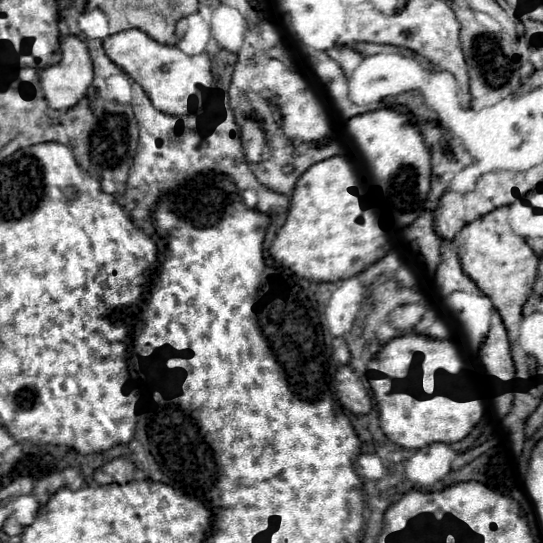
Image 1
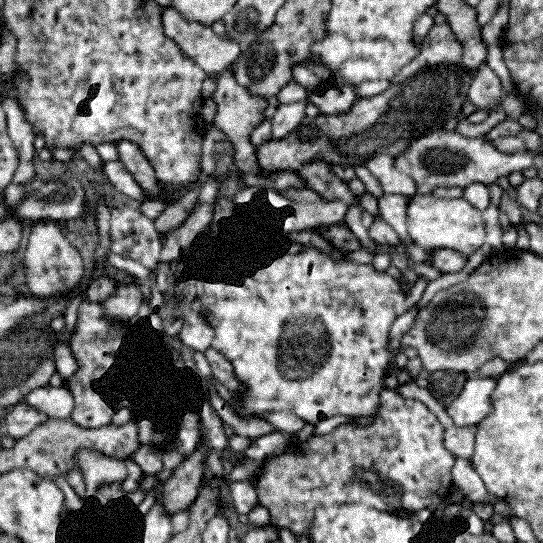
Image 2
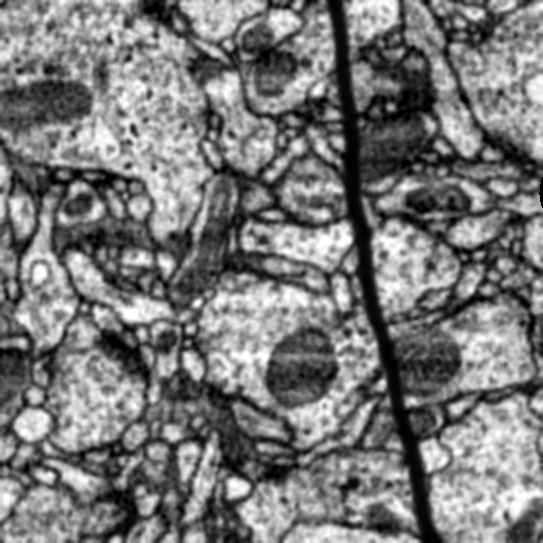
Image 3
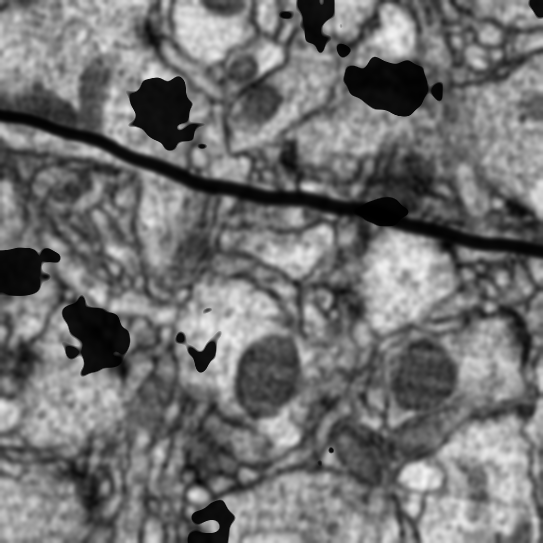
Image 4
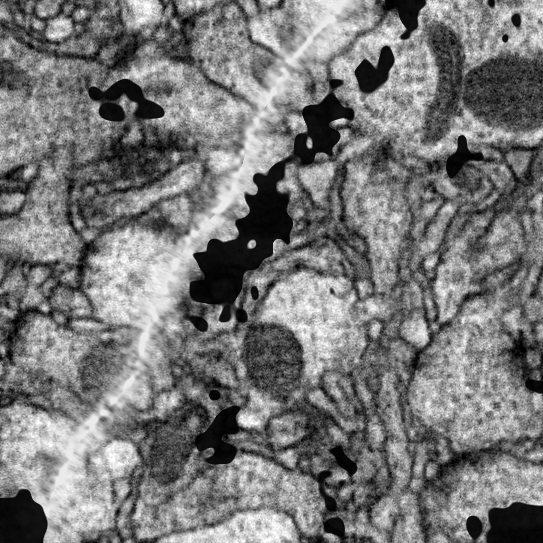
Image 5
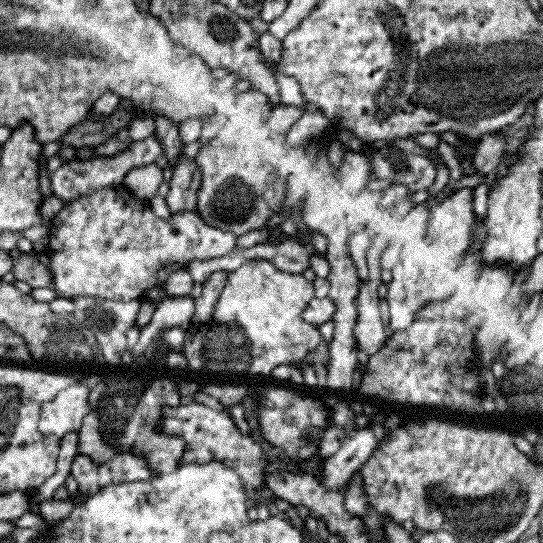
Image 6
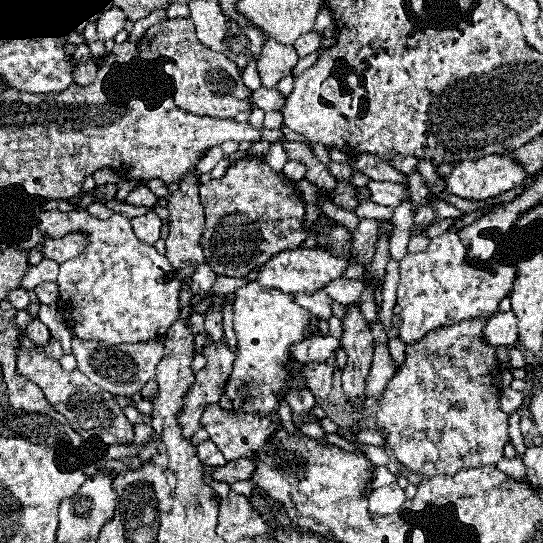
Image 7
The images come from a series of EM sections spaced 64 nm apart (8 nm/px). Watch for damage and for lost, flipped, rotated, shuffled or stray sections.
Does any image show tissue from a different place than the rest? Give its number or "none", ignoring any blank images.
1

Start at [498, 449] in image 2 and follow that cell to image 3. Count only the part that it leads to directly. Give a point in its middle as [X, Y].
[490, 501]

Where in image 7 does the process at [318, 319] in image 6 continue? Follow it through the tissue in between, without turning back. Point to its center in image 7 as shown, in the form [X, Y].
[320, 350]

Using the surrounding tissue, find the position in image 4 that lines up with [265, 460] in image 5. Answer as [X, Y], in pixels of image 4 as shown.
[271, 479]

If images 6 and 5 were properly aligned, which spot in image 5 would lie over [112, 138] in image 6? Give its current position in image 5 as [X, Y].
[140, 171]

